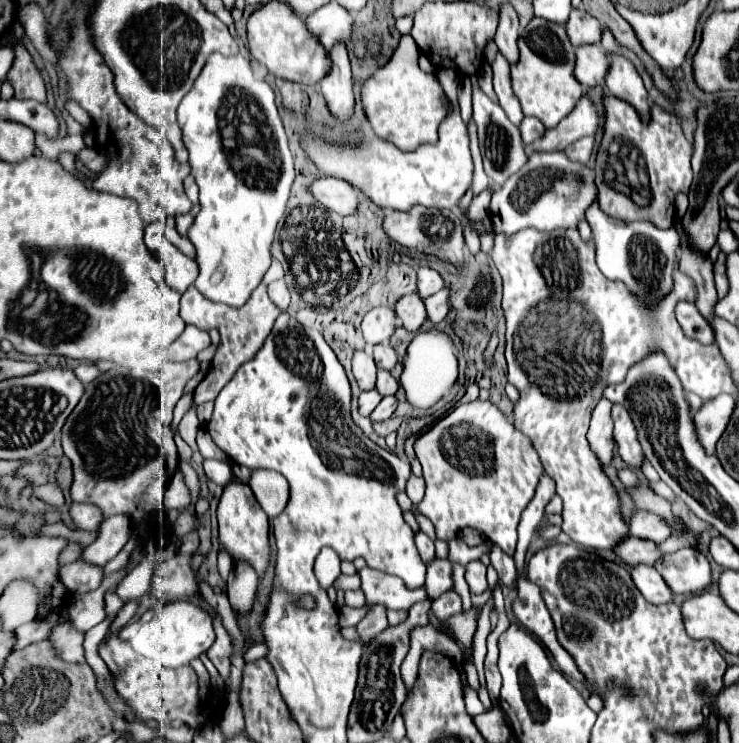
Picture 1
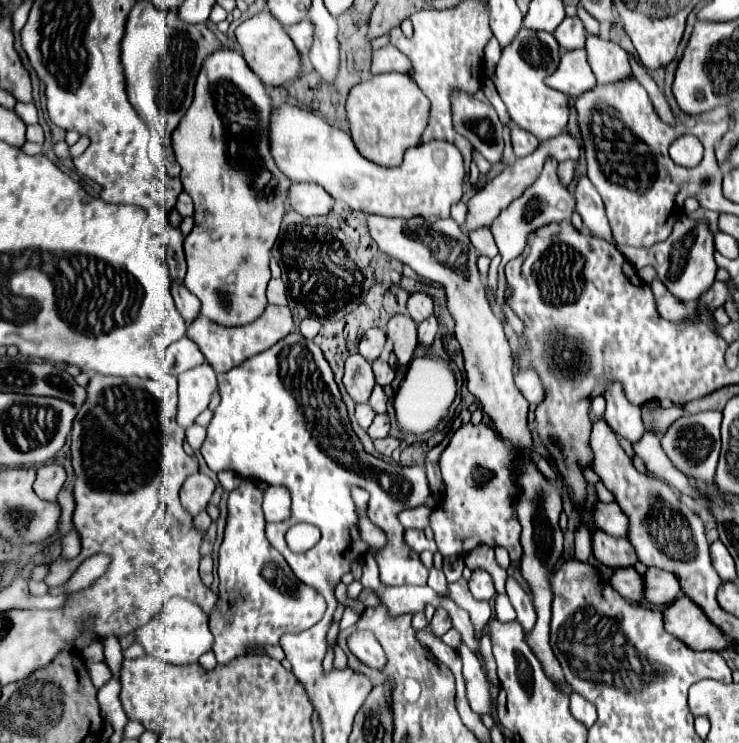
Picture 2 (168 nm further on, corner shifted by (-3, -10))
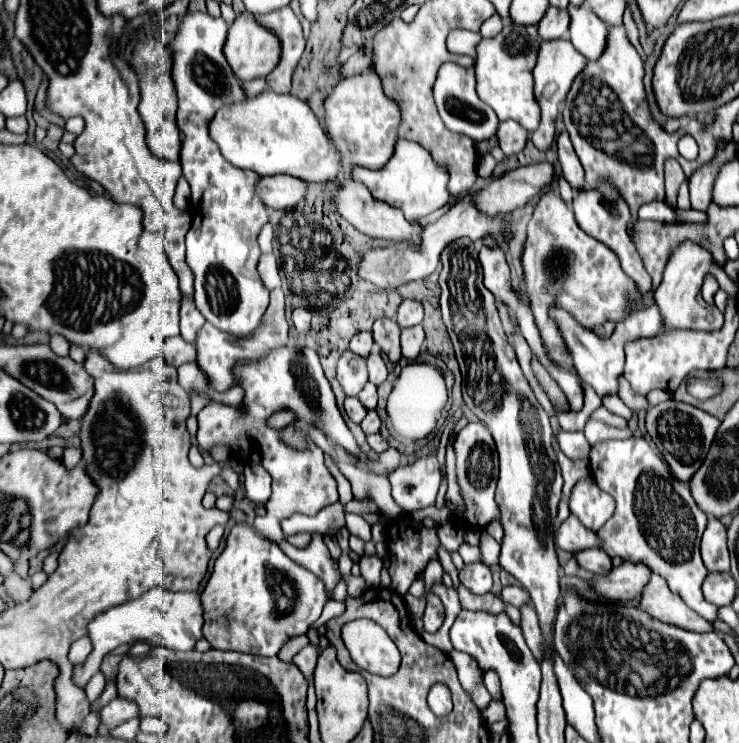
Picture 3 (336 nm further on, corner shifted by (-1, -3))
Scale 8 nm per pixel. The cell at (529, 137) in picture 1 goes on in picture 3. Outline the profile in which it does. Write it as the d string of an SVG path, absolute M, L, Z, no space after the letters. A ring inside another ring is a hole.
M504 120L498 124L498 146L502 148L504 156L512 156L524 150L526 140L528 140L528 132L518 126L514 120Z

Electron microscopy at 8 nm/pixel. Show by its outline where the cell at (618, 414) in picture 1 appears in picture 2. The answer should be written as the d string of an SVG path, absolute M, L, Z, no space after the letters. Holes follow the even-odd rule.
M610 385L606 397L606 413L604 419L614 433L628 439L630 443L638 443L640 437L646 433L642 423L640 407L634 407L626 397L620 385Z

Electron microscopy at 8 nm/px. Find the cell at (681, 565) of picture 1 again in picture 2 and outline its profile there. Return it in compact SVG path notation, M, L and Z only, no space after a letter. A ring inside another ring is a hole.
M648 567L648 571L644 573L644 585L646 585L646 601L654 605L670 603L672 599L678 599L682 595L682 587L680 581L676 581L676 575L656 567Z

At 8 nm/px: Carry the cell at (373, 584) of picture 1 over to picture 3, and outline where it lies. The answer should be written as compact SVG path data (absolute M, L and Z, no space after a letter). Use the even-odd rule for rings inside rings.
M488 672L483 678L484 686L488 688L488 692L492 694L494 700L502 700L502 694L500 694L500 680L498 676L494 676L494 672Z

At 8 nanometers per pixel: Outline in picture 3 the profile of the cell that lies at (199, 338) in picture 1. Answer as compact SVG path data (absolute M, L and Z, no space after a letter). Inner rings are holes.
M174 336L174 338L168 338L164 342L162 356L164 356L164 360L170 366L178 368L180 364L186 364L186 362L194 362L196 360L196 348L192 344L186 344L182 340L182 336Z

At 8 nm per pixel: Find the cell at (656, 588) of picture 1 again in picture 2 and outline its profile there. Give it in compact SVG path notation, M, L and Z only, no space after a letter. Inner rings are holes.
M634 567L614 569L610 583L622 597L634 603L644 603L644 583L640 583L640 573Z

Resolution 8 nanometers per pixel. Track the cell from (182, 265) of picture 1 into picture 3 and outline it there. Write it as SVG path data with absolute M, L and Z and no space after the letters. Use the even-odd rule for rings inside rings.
M182 298L182 308L180 308L180 332L182 332L182 338L190 344L194 344L196 340L196 334L198 330L202 328L204 324L204 316L198 312L198 308L194 306L194 302L190 298Z

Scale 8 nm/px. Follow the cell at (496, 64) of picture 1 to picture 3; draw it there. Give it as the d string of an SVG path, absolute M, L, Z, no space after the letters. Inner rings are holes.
M494 14L494 16L490 16L484 24L482 24L482 38L492 38L492 36L496 36L500 30L502 30L502 18L498 16L498 14Z

